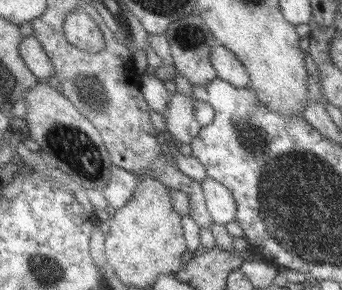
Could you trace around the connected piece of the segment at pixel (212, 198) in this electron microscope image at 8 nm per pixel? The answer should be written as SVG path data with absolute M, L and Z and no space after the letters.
M206 178L201 184L207 209L212 215L213 221L224 226L234 221L239 208L233 193L222 183L216 182L212 178Z

